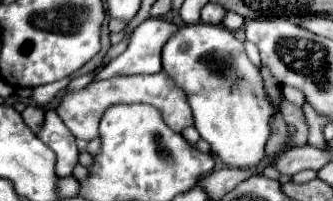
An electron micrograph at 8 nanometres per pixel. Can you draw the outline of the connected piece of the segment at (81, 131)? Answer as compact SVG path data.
M165 71L153 73L153 75L125 75L125 77L115 77L115 79L107 79L107 81L99 81L99 83L89 83L85 89L81 91L73 91L67 93L59 107L57 113L63 119L63 123L67 125L67 129L77 137L77 139L85 139L87 143L99 137L99 121L103 117L103 113L119 103L145 103L155 107L161 115L163 121L167 123L167 127L171 127L173 131L181 133L183 129L193 125L193 115L191 109L187 107L187 99L183 95L183 91L179 91L171 79L167 79Z

